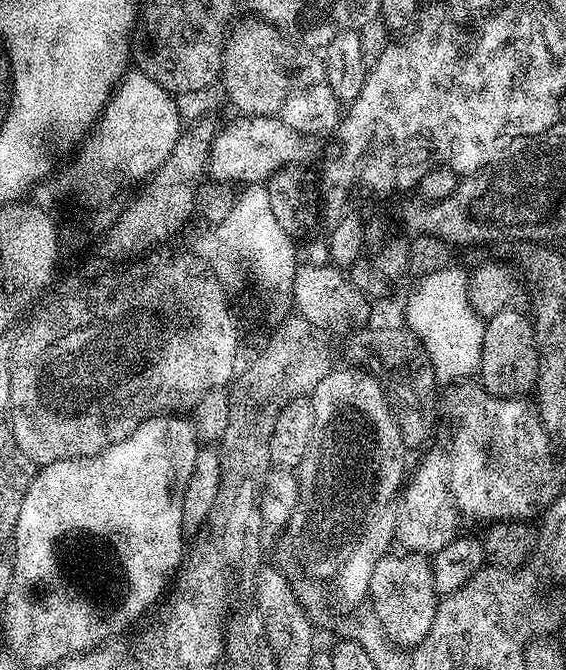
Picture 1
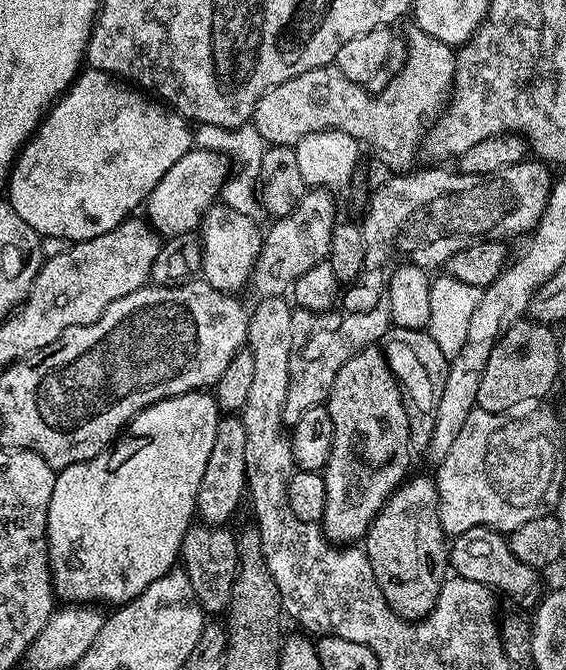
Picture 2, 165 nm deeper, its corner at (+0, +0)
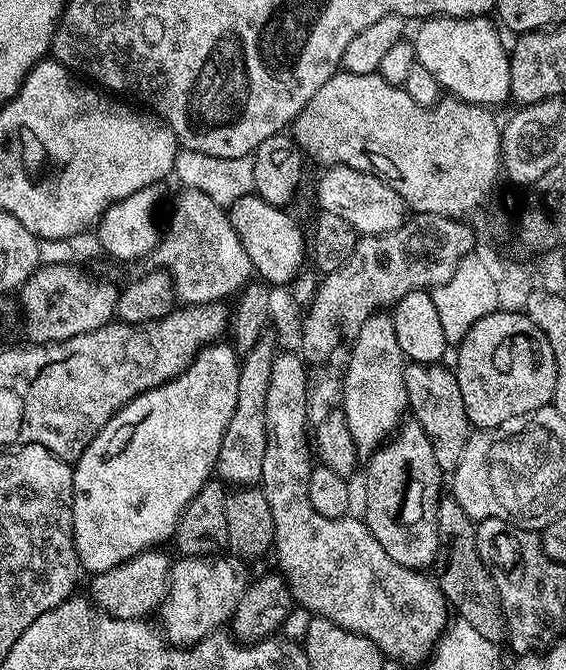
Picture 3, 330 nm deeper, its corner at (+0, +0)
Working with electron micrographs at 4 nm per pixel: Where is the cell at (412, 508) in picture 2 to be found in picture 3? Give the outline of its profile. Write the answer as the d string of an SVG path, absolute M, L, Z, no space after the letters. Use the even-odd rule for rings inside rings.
M408 418L384 441L378 451L367 459L368 489L364 492L362 519L370 534L378 538L382 550L398 562L417 570L428 570L435 565L440 551L438 534L438 506L442 499L442 473L434 462L434 450L426 430L414 418Z

